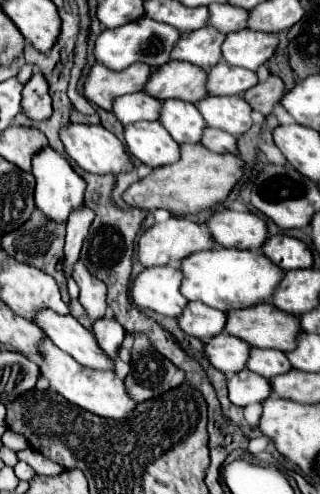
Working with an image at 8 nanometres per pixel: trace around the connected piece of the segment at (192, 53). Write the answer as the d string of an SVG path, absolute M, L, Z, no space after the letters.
M205 25L197 31L183 35L171 53L171 59L193 63L201 69L211 69L215 63L221 61L221 43L225 35L211 25Z

